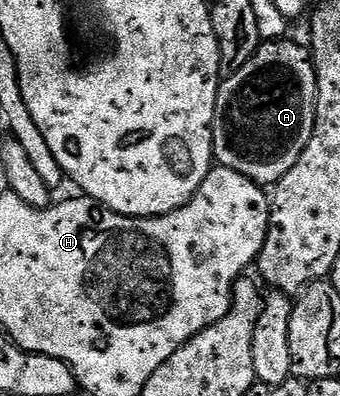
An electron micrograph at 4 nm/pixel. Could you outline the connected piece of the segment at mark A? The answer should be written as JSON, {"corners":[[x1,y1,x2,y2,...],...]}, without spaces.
{"corners":[[264,41,254,53,254,57,250,57,250,61,246,61,246,65,242,65,242,69,238,69,238,73,227,76,220,84,220,92,216,98,216,112,212,122,212,154,219,166,234,169,234,173,242,173,242,177,250,177,250,181,255,183,274,185,279,179,286,177,286,173,290,173,290,169,294,169,294,161,298,161,298,157,302,157,302,153,314,133,315,124,316,66,312,63,309,48,307,46,299,47,296,43,268,43,268,41]]}

